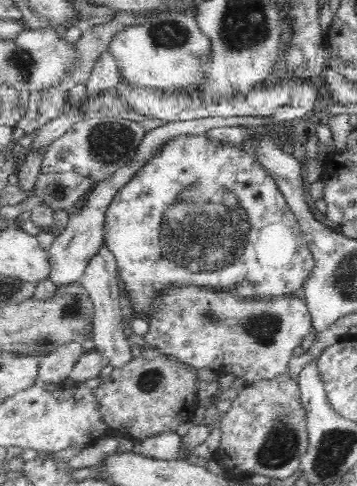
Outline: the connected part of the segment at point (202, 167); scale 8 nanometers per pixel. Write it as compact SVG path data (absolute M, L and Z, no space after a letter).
M205 134L177 136L165 144L159 154L149 160L128 184L115 194L105 210L105 220L102 226L104 227L104 242L116 256L121 274L121 286L123 286L125 296L133 308L132 321L135 318L143 318L147 322L156 319L164 307L164 304L160 304L160 300L164 299L169 291L179 290L175 286L201 287L204 290L219 291L219 293L233 295L233 298L237 298L238 302L275 302L282 296L294 295L297 290L304 288L305 281L312 275L313 269L316 267L315 257L304 239L299 219L276 180L261 163L255 160L253 155L239 149L239 146L210 139Z

